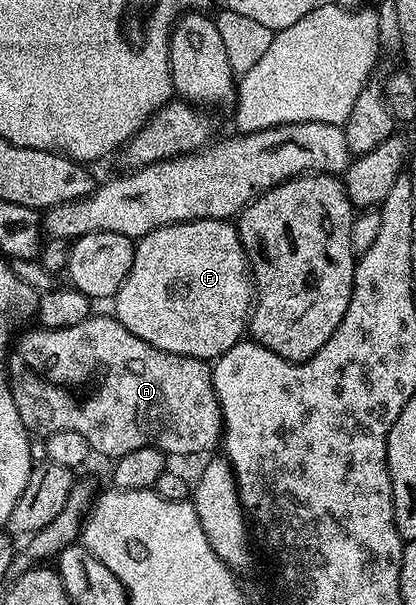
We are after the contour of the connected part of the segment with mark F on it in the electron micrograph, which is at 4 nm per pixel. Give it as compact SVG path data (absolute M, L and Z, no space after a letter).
M197 219L149 231L135 241L133 267L115 292L113 304L113 315L124 327L161 351L206 362L229 351L244 340L253 312L253 278L238 228L230 220Z

